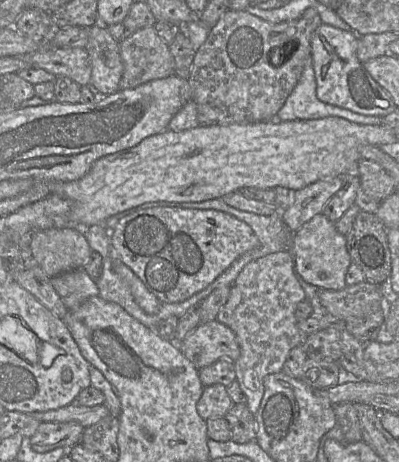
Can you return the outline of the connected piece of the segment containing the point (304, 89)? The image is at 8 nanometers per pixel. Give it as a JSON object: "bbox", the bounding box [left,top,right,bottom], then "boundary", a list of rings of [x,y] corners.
{"bbox":[277,55,383,125],"boundary":[[[310,55],[304,65],[303,72],[285,104],[277,113],[277,120],[320,119],[337,116],[358,124],[380,125],[383,117],[364,115],[318,99],[317,83]]]}

